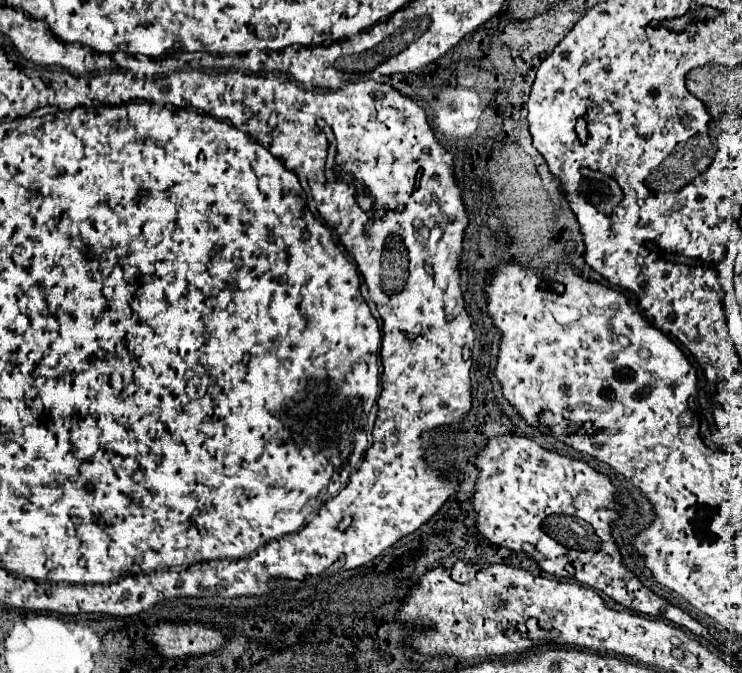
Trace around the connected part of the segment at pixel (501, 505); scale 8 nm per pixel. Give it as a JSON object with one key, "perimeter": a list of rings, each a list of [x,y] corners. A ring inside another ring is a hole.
{"perimeter":[[[494,436],[488,440],[480,456],[476,458],[476,468],[480,470],[478,482],[476,482],[476,494],[472,500],[474,510],[478,512],[478,532],[484,534],[492,544],[512,548],[514,552],[526,552],[530,558],[548,574],[554,574],[558,578],[574,578],[584,586],[590,586],[594,590],[604,592],[618,604],[626,606],[628,610],[650,614],[650,616],[666,616],[670,622],[684,626],[696,636],[710,638],[708,629],[700,622],[689,616],[684,610],[664,604],[660,596],[656,596],[652,590],[644,588],[642,582],[624,566],[622,554],[616,546],[616,540],[612,536],[612,522],[620,518],[622,506],[616,502],[618,490],[610,482],[610,478],[602,472],[596,472],[582,460],[566,458],[556,452],[550,452],[542,446],[538,446],[530,438],[522,436]],[[566,566],[572,566],[572,570],[566,570]]]}

